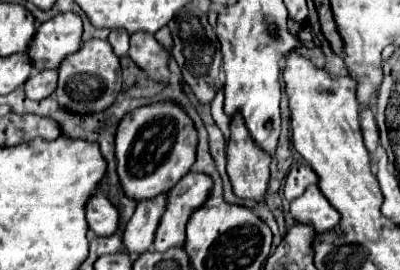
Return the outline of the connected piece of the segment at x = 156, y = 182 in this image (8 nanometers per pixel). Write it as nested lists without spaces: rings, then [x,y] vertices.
[[[171,101],[143,105],[121,119],[115,139],[117,173],[123,191],[141,201],[169,191],[195,163],[197,129],[191,117]]]

